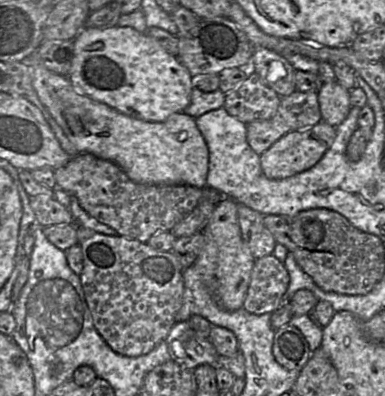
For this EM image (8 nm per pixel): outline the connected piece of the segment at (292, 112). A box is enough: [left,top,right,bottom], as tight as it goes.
[246,91,321,155]

